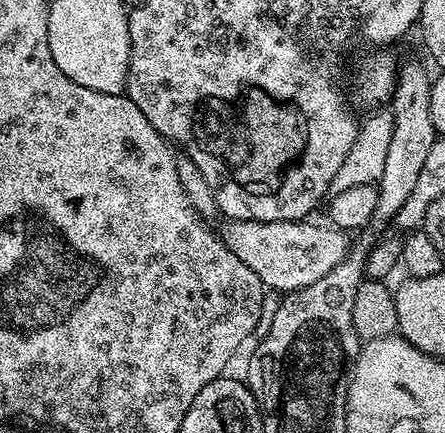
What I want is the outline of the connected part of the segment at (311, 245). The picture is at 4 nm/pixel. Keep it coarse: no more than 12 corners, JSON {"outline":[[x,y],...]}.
{"outline":[[231,221],[234,259],[267,290],[295,293],[346,258],[329,224]]}

